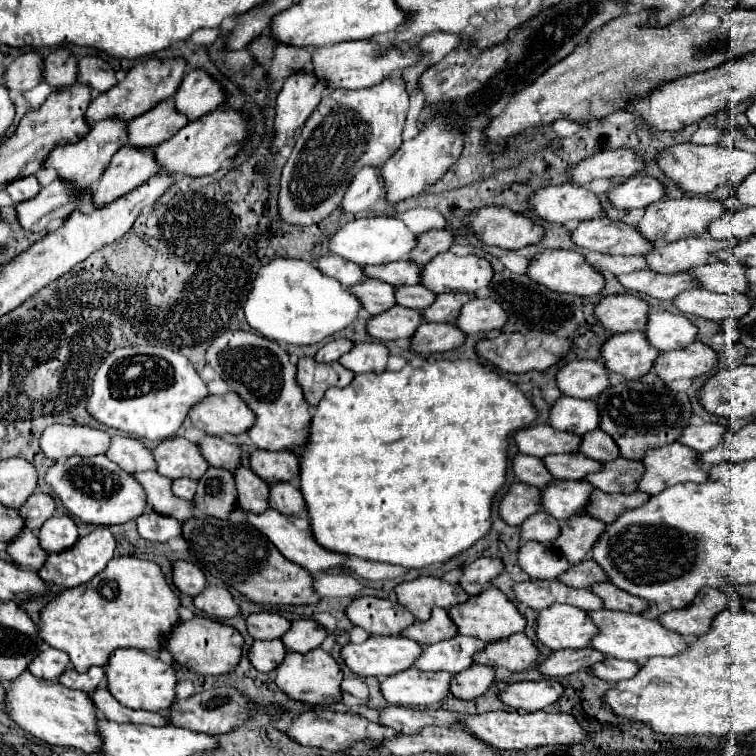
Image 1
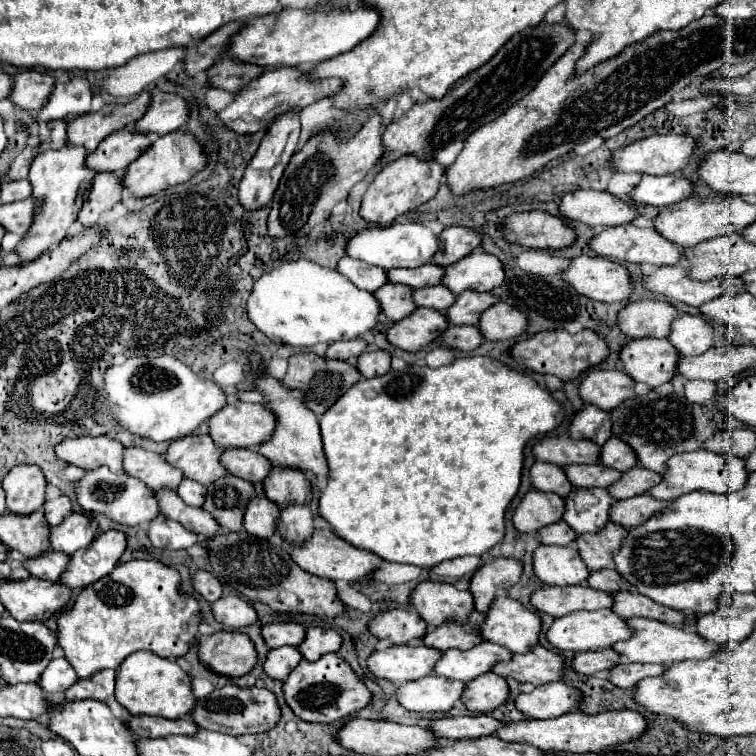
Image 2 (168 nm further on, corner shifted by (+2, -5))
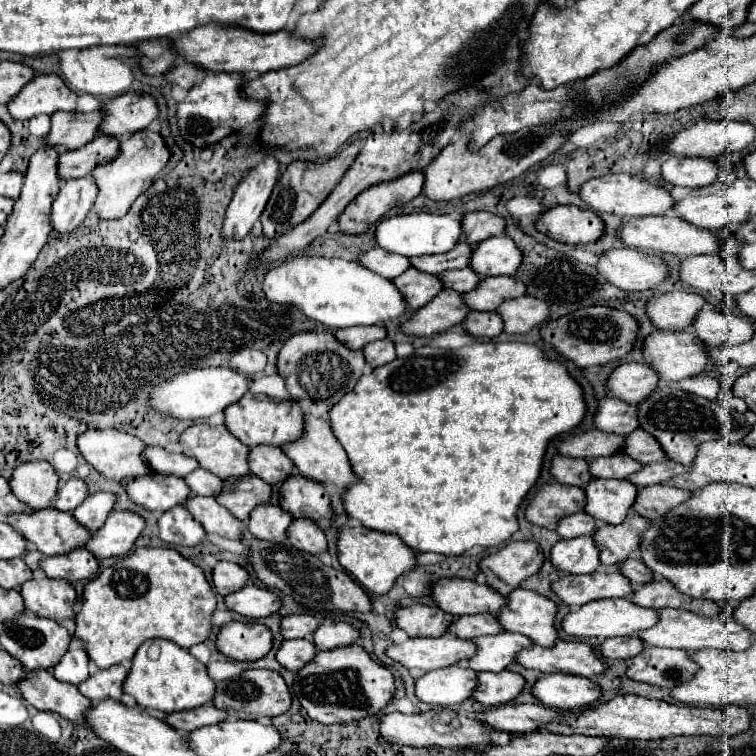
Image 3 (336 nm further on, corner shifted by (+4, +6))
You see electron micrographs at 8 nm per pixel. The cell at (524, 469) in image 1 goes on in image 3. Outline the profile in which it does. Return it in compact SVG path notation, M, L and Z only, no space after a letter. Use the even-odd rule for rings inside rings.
M563 455L553 457L551 465L553 477L561 481L591 481L593 475L589 473L589 463L585 459L571 459Z

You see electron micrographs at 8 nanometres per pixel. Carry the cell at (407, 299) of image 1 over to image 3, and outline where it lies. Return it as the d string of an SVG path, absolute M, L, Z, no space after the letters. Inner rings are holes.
M471 267L443 273L441 279L443 279L443 283L445 283L447 289L455 289L455 291L459 291L459 293L469 293L469 291L473 291L473 289L479 285L479 281L481 281L479 273L475 273Z

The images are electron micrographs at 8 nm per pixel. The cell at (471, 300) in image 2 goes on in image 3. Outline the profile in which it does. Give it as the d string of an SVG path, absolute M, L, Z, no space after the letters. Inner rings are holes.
M485 277L479 287L465 293L465 303L475 311L495 311L507 299L525 295L525 283L515 277Z

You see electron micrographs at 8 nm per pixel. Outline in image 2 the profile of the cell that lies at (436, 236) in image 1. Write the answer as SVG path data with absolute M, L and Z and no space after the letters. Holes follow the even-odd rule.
M451 226L439 234L439 244L441 248L439 252L435 252L433 262L439 266L449 266L471 254L481 244L481 236L475 230L463 226Z

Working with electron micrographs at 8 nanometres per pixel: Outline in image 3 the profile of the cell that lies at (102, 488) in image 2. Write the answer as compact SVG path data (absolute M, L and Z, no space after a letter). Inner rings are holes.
M149 473L123 485L127 487L129 497L147 511L169 511L183 505L193 495L189 485L185 485L185 479L173 475Z

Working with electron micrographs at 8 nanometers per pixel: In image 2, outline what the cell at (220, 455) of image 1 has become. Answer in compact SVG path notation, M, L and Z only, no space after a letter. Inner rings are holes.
M251 448L223 450L221 464L227 468L229 474L247 482L261 482L271 470L271 462Z

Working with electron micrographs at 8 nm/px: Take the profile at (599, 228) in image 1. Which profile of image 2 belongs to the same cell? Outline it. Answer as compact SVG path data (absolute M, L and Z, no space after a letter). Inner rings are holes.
M633 224L605 228L589 240L589 248L603 258L611 258L617 262L633 262L633 264L653 264L653 266L669 266L683 260L681 248L659 236L653 228L637 228Z

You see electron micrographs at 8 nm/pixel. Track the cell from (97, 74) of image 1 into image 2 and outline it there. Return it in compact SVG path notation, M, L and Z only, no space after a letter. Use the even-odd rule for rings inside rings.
M71 78L69 82L57 82L49 102L39 112L39 122L73 118L91 110L93 90L87 78Z

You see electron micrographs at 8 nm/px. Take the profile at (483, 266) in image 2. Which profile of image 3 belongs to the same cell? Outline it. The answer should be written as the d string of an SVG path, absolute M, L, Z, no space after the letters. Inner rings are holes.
M501 235L501 237L481 241L473 249L473 259L469 267L477 269L481 277L515 275L515 271L521 265L521 259L523 259L523 253L517 247L517 243L511 237Z

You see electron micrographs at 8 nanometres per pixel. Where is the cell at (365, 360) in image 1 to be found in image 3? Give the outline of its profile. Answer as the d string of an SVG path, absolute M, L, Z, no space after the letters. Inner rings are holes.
M385 339L385 341L373 341L369 343L365 349L363 349L363 355L367 359L367 363L375 369L375 367L381 367L381 365L387 365L389 361L393 361L397 355L395 355L395 345L393 341Z

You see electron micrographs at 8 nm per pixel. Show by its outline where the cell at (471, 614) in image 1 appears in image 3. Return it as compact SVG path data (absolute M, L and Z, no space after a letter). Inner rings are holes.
M515 589L509 593L509 603L501 609L499 621L505 631L517 631L533 639L535 645L553 647L557 641L555 615L559 605L541 593Z

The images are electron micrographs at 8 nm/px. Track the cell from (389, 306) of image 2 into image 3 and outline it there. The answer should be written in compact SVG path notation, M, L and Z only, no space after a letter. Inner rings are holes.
M413 267L407 269L403 275L399 275L397 279L393 279L393 283L405 295L407 305L411 309L421 309L443 289L441 279L437 275L429 275Z

